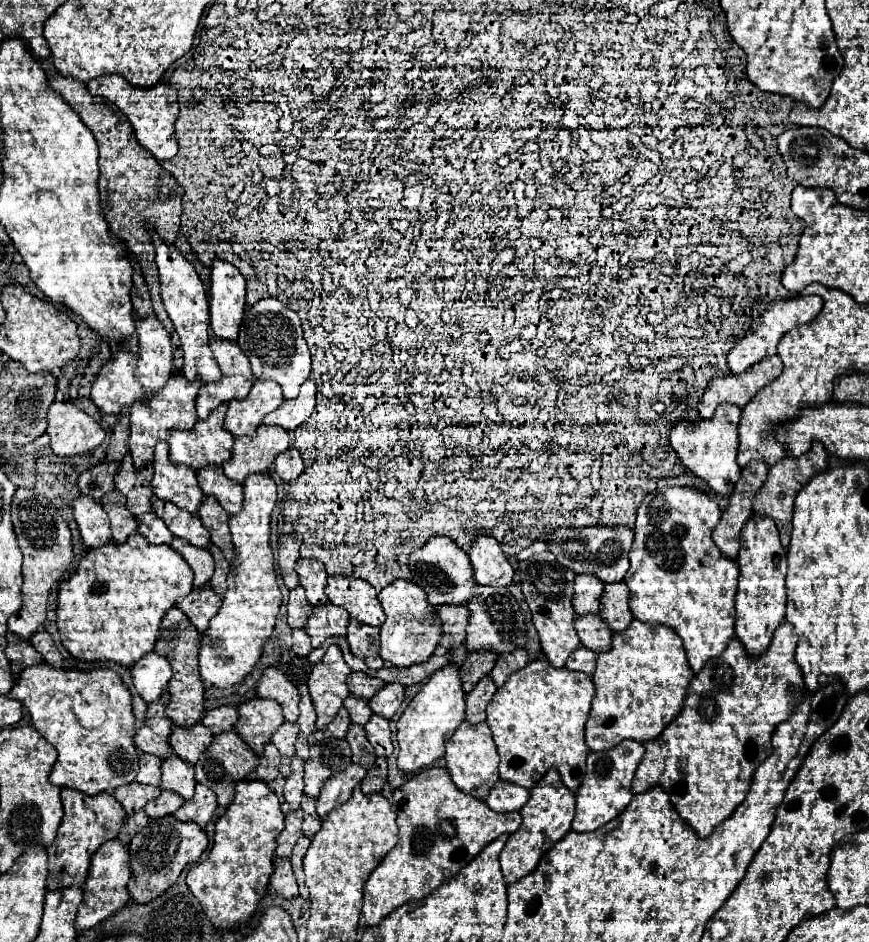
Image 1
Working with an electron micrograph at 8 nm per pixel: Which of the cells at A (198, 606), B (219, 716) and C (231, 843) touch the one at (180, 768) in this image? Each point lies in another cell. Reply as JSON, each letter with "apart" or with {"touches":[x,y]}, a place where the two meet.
{"A":"apart","B":"apart","C":"apart"}

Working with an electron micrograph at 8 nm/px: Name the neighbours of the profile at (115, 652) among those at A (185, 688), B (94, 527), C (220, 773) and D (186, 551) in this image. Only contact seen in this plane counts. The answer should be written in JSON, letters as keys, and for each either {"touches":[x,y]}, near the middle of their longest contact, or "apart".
{"A":{"touches":[160,624]},"B":{"touches":[99,545]},"C":"apart","D":{"touches":[185,560]}}

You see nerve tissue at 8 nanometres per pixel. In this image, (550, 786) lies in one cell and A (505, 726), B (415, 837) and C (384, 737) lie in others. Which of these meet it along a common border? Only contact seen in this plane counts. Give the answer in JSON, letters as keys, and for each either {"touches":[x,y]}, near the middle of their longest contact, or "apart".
{"A":{"touches":[560,779]},"B":{"touches":[519,825]},"C":"apart"}

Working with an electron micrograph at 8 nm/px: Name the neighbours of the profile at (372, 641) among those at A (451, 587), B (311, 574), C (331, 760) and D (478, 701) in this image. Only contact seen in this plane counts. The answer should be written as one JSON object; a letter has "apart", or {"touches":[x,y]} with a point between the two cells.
{"A":"apart","B":"apart","C":"apart","D":"apart"}

